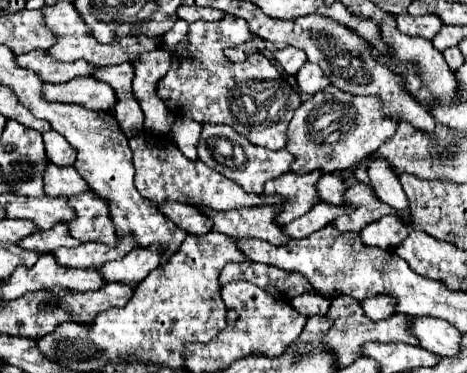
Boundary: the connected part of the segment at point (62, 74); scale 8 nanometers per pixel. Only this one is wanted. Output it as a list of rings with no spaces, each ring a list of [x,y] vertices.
[[[32,50],[16,56],[16,64],[38,74],[42,82],[68,82],[76,76],[90,76],[94,72],[94,66],[88,62],[56,62],[46,50]]]

